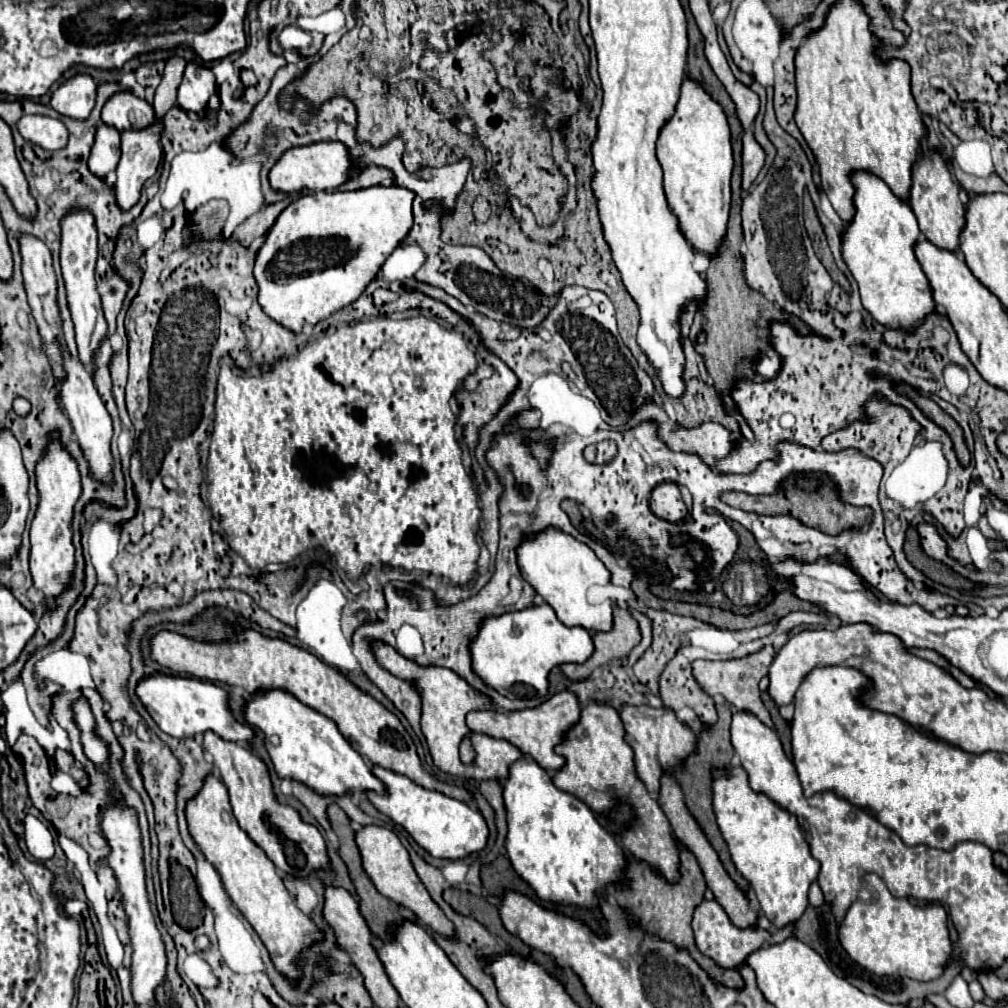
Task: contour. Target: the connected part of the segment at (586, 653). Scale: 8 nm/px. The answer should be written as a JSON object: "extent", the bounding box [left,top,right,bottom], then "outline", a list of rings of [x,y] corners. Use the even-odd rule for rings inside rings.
{"extent":[471,604,593,698],"outline":[[[549,604],[531,606],[521,612],[509,612],[503,616],[487,618],[477,634],[477,640],[471,642],[471,658],[475,672],[485,680],[487,686],[495,688],[507,698],[545,698],[549,692],[549,672],[561,664],[583,664],[593,654],[593,638],[585,628],[567,628],[559,622],[555,610]]]}

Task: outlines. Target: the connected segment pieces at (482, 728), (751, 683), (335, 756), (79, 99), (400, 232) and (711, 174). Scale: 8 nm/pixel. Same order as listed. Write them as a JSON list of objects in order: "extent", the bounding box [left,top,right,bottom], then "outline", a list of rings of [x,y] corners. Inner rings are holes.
[{"extent":[467,690,581,774],"outline":[[[563,690],[533,710],[469,712],[467,726],[471,732],[487,734],[487,736],[501,738],[501,740],[515,744],[523,754],[533,756],[541,768],[545,768],[549,774],[555,774],[565,766],[565,758],[555,754],[555,746],[563,742],[565,734],[579,722],[579,718],[581,718],[581,706],[579,706],[577,694]]]},{"extent":[693,646,775,730],"outline":[[[765,646],[761,652],[745,656],[741,660],[725,660],[725,662],[695,660],[695,664],[693,664],[693,678],[703,688],[705,694],[709,694],[709,696],[723,696],[731,706],[735,706],[735,710],[739,710],[739,712],[751,712],[765,726],[769,726],[769,728],[775,730],[775,726],[771,722],[771,716],[769,716],[769,712],[765,710],[765,706],[761,702],[761,690],[759,690],[759,682],[761,682],[763,676],[767,676],[773,658],[775,658],[773,646]]]},{"extent":[245,690,385,796],"outline":[[[271,690],[263,694],[253,694],[251,700],[247,700],[247,710],[245,710],[247,722],[259,730],[265,732],[265,736],[277,736],[279,744],[267,744],[269,756],[275,764],[275,770],[279,774],[279,778],[289,778],[295,782],[305,784],[307,788],[311,788],[313,792],[321,794],[321,796],[349,796],[353,792],[377,792],[377,794],[385,794],[385,784],[371,772],[371,764],[365,762],[365,758],[353,750],[353,746],[343,738],[343,734],[339,732],[339,728],[335,726],[333,720],[329,720],[327,716],[311,710],[309,706],[301,704],[299,700],[295,700],[291,694],[283,692],[283,690]]]},{"extent":[51,76,97,120],"outline":[[[75,76],[67,80],[63,86],[59,86],[53,92],[51,106],[63,116],[75,118],[75,120],[87,120],[97,98],[97,84],[91,76]]]},{"extent":[255,186,415,332],"outline":[[[371,186],[371,188],[363,188],[363,190],[355,190],[355,192],[315,192],[315,194],[307,194],[301,196],[299,200],[291,202],[277,218],[277,222],[271,226],[267,240],[263,242],[259,254],[257,254],[257,262],[255,262],[255,280],[259,284],[259,304],[263,306],[263,310],[279,324],[283,324],[285,328],[291,328],[293,332],[301,332],[305,324],[317,324],[319,320],[327,318],[329,314],[333,314],[335,310],[341,310],[345,306],[349,306],[351,302],[355,302],[363,290],[369,286],[371,280],[375,280],[377,272],[381,270],[383,262],[387,260],[387,256],[405,240],[405,236],[409,234],[411,226],[413,226],[413,198],[415,194],[407,188],[401,186]]]},{"extent":[657,78,733,260],"outline":[[[685,78],[675,114],[659,134],[657,160],[663,168],[665,196],[677,216],[681,234],[697,254],[709,260],[715,258],[727,234],[731,202],[733,156],[729,124],[723,108],[691,78]]]}]

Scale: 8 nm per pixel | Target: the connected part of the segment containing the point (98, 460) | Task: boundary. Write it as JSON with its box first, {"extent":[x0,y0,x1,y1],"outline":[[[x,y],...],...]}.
{"extent":[61,352,113,484],"outline":[[[67,352],[63,354],[63,360],[67,360],[67,384],[63,384],[63,388],[61,388],[65,414],[71,420],[73,432],[75,432],[75,436],[81,444],[83,456],[91,468],[93,480],[97,480],[101,484],[113,484],[113,456],[111,456],[113,420],[97,394],[91,372],[87,372],[87,368],[83,368],[83,364],[79,364],[79,360],[71,358],[71,354],[67,354]]]}

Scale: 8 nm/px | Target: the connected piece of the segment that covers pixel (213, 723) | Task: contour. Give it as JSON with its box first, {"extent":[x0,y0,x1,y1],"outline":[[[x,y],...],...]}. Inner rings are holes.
{"extent":[137,674,255,742],"outline":[[[155,674],[145,678],[137,686],[137,696],[145,704],[147,712],[153,716],[157,726],[175,738],[193,738],[211,730],[229,742],[251,742],[255,734],[249,724],[241,724],[233,716],[229,708],[229,694],[213,682],[205,682],[199,678]]]}

